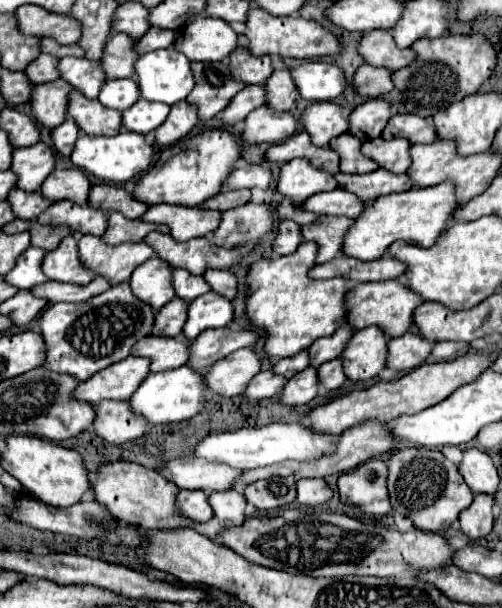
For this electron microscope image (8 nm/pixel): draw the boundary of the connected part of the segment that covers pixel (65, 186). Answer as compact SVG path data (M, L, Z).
M68 168L68 170L54 170L44 184L38 190L44 198L50 200L72 200L76 204L86 204L88 202L88 192L90 192L90 182L84 172L78 168Z

